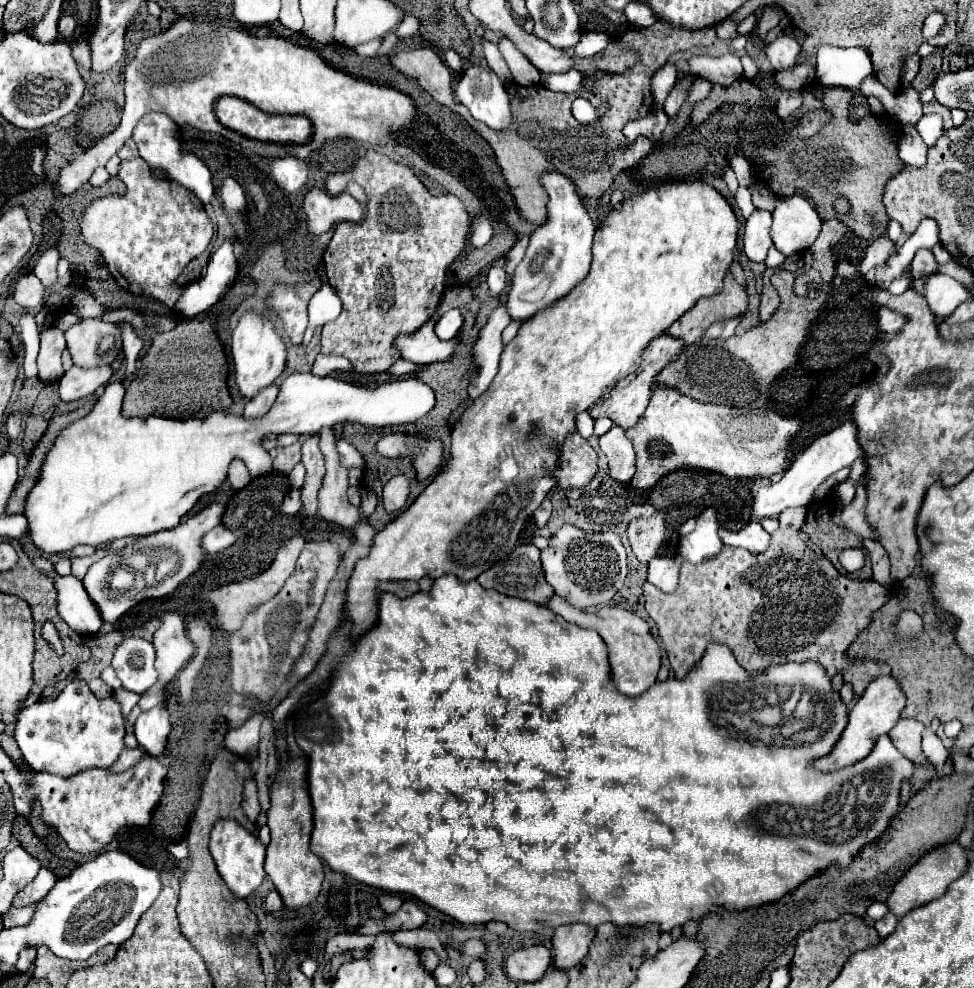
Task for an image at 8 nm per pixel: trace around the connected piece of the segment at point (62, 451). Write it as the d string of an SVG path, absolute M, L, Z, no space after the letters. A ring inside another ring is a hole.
M312 373L288 375L278 391L272 409L264 417L246 419L230 411L214 411L206 419L166 419L166 417L126 417L122 413L124 385L110 383L88 415L60 429L54 447L46 453L40 477L26 495L22 515L28 519L28 539L44 555L58 555L76 545L108 545L130 535L150 535L162 529L174 529L180 519L206 495L220 491L228 477L228 465L234 459L244 461L253 477L272 471L273 460L262 447L268 435L280 433L318 433L320 427L334 427L340 421L358 421L362 425L398 425L424 417L434 407L434 391L422 381L392 379L374 387L356 387L336 377L316 377Z

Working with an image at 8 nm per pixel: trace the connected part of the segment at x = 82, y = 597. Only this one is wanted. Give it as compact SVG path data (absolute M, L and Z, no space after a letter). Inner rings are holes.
M36 553L32 563L46 573L50 579L54 579L58 589L58 613L68 623L70 629L74 629L80 635L94 635L102 627L102 619L98 615L98 609L88 599L88 593L84 591L84 585L76 577L62 577L56 573L54 565Z

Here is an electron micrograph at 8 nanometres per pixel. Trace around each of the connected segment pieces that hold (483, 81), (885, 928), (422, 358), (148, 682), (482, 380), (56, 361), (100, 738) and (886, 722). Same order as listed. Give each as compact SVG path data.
M470 65L464 71L464 75L462 75L462 79L460 79L458 87L456 87L456 95L458 95L460 103L468 107L470 115L476 121L488 125L490 129L506 129L512 123L510 95L506 91L506 85L496 77L494 71L484 69L484 67L478 67L478 65Z
M888 913L888 915L884 915L882 919L878 919L874 927L876 927L878 935L884 939L884 937L888 937L888 935L894 931L896 923L898 923L898 917L896 917L896 915L892 915L892 913Z
M428 319L412 333L398 333L392 347L398 351L400 359L424 365L432 361L446 361L452 355L452 349L456 349L456 341L440 341L434 333L434 321Z
M130 637L118 645L112 667L122 681L122 687L134 693L144 693L158 681L154 645L140 637Z
M498 305L492 311L488 323L480 329L476 345L472 347L472 361L474 361L476 373L470 377L470 385L468 385L470 399L480 397L490 387L494 375L498 373L498 359L504 349L500 335L508 323L510 323L510 317L508 313L504 313L504 305Z
M48 327L40 333L40 351L36 357L38 365L38 377L44 383L52 383L64 375L60 355L66 349L64 333L56 327Z
M74 679L52 701L38 701L26 707L16 723L16 743L28 765L58 777L74 777L86 769L108 767L124 749L124 717L114 697L98 699L86 681Z
M880 675L874 681L870 681L866 691L860 695L856 705L850 709L848 727L844 729L844 733L842 733L840 741L836 743L834 751L828 757L816 761L816 767L824 769L824 771L836 771L836 769L846 767L854 761L864 759L870 753L870 749L874 747L876 737L888 733L898 723L904 705L906 705L906 695L902 693L900 681L894 675Z

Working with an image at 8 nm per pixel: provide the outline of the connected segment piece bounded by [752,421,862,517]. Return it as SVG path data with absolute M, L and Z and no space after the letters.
M844 421L840 427L836 427L834 431L830 431L824 437L818 437L806 451L802 451L778 483L766 485L756 493L754 507L752 507L752 517L778 517L778 513L782 513L788 507L808 505L812 501L814 489L826 477L834 475L842 467L852 465L858 457L862 457L862 449L860 449L860 443L858 443L856 427L854 427L854 423Z

